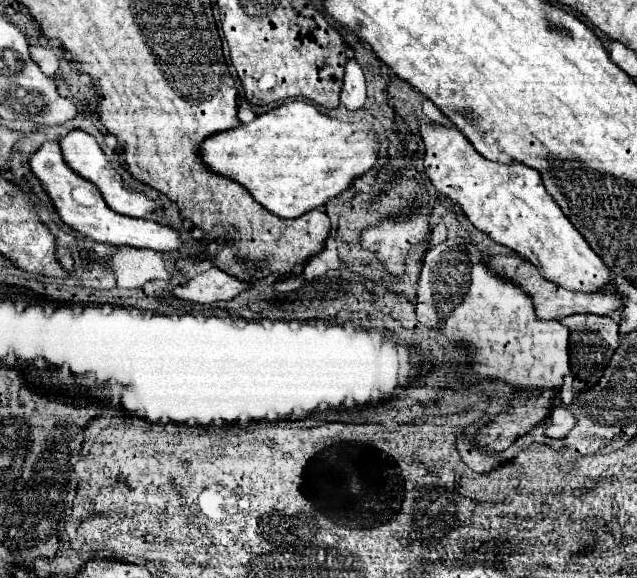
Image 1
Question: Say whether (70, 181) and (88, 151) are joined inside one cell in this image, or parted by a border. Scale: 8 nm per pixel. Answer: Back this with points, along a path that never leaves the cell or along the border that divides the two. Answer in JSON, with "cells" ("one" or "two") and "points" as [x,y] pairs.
{"cells":"two","points":[[59,143],[67,165],[75,173],[94,183],[99,188],[99,191],[101,191],[105,203],[113,211],[121,213],[121,215],[141,218]]}

